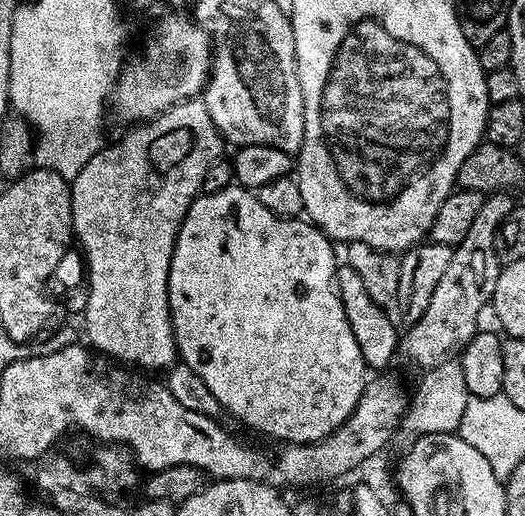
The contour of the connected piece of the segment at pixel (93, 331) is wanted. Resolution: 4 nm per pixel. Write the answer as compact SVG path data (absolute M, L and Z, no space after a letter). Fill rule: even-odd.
M200 96L174 104L157 118L133 125L129 130L132 131L122 135L113 146L101 148L70 182L72 228L88 261L88 303L82 321L88 329L86 342L91 349L144 372L164 372L178 361L168 299L172 249L193 198L200 194L202 176L225 153L226 143Z

